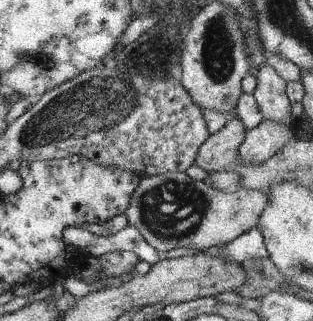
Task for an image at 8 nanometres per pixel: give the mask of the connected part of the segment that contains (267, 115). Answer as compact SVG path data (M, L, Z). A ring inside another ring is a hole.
M265 62L256 68L256 85L252 95L265 121L283 123L290 118L290 103L284 93L285 85L286 81Z

